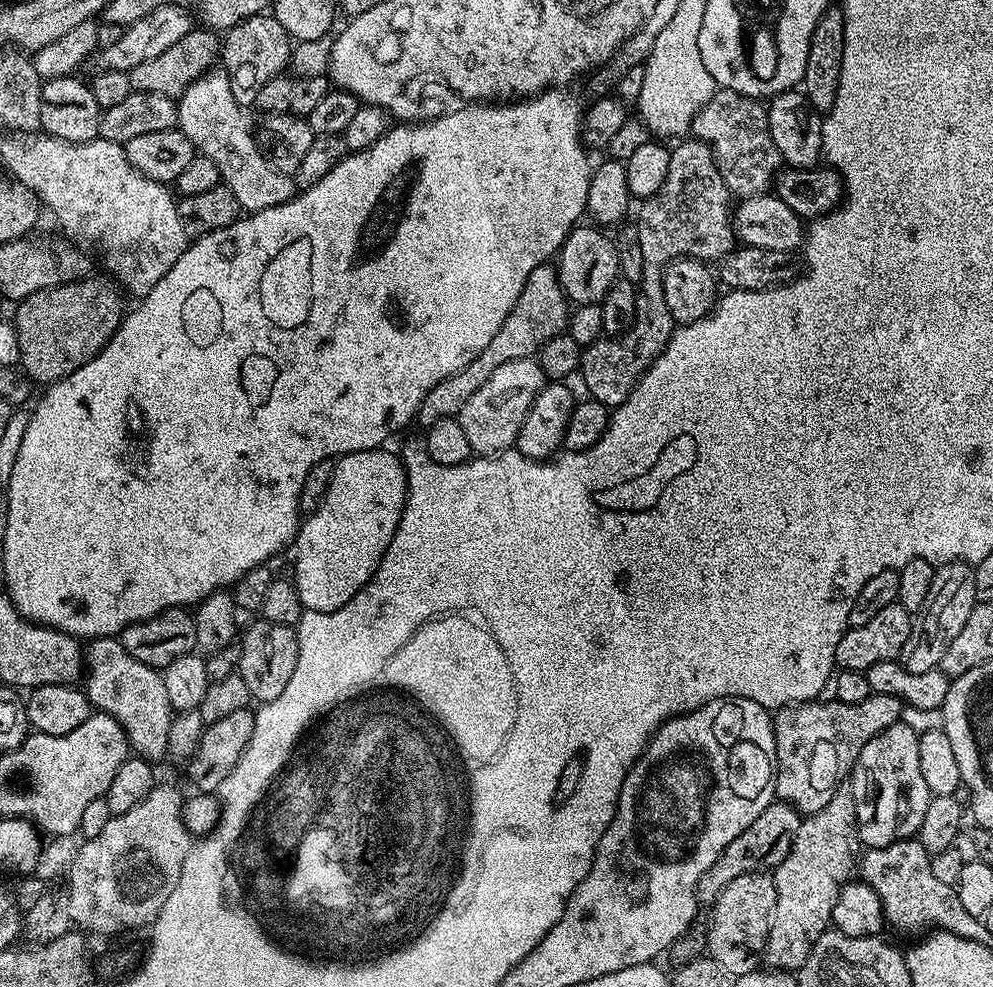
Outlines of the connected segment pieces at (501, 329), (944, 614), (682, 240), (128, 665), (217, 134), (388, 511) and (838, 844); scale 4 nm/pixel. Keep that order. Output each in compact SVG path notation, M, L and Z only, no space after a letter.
M551 263L539 264L526 278L526 286L522 286L522 294L518 294L518 302L514 302L514 310L506 314L506 322L498 326L498 334L488 343L486 350L478 354L458 374L438 382L430 394L422 402L418 413L419 423L427 426L439 420L450 420L459 417L462 406L482 387L482 382L498 370L506 362L514 362L518 358L532 358L539 353L540 348L547 340L561 335L567 329L570 317L570 301L564 295L560 279L556 276L555 267Z
M962 560L939 565L930 582L930 594L926 594L926 602L915 613L911 628L903 637L899 664L910 674L926 674L926 670L939 668L942 654L966 626L966 618L970 618L970 610L974 610L977 603L973 565L965 564Z
M684 138L670 151L670 170L666 182L655 194L639 205L640 217L634 223L640 247L638 255L644 259L636 290L636 317L622 335L599 338L583 349L578 376L588 387L587 395L610 410L617 408L636 389L640 376L660 357L678 325L666 307L662 294L664 265L680 256L695 260L718 262L737 247L734 227L734 197L729 192L708 145L695 138Z
M111 636L87 641L84 662L86 679L82 687L88 693L93 709L120 721L128 735L131 751L139 759L149 762L165 759L174 709L170 697L166 695L163 675L157 669L146 666L146 662L138 662L134 654L122 647L119 639Z
M213 66L204 76L199 76L181 94L176 105L176 123L179 131L184 132L186 138L190 138L199 155L210 158L210 162L218 166L223 187L228 188L230 194L234 194L234 198L238 198L241 209L245 213L251 214L290 202L296 196L298 189L295 179L289 173L274 170L274 166L270 166L270 162L262 158L262 154L256 149L254 124L253 121L248 121L248 115L249 113L241 104L234 102L234 94L230 91L230 78L223 66Z
M383 447L371 448L339 457L322 502L315 512L303 517L294 541L294 583L298 598L309 612L333 612L346 606L346 602L350 602L350 598L354 598L354 594L362 590L362 586L366 586L378 570L386 554L386 546L390 546L390 538L394 538L394 530L398 530L398 522L404 513L408 483L399 455L395 451L384 451L388 450Z
M851 787L837 788L822 810L801 819L790 852L774 870L776 905L762 957L769 969L799 970L810 958L818 938L829 931L838 894L853 879L861 848Z

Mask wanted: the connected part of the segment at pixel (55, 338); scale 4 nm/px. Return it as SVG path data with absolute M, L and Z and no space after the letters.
M89 275L72 284L59 284L53 288L38 290L15 305L14 323L18 330L19 367L24 375L37 385L54 384L56 381L74 374L74 370L86 366L86 362L94 359L108 345L109 338L119 330L120 322L126 315L125 293L120 285L107 275L96 275Z

